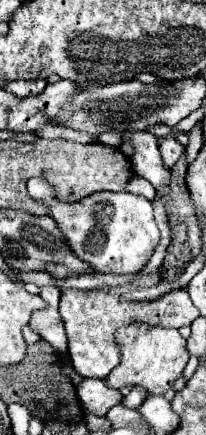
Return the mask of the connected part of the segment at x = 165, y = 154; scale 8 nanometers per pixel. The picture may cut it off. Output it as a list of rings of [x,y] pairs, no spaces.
[[[164,138],[160,142],[160,154],[162,154],[162,160],[164,160],[164,168],[170,170],[180,160],[184,150],[186,148],[176,138]]]

